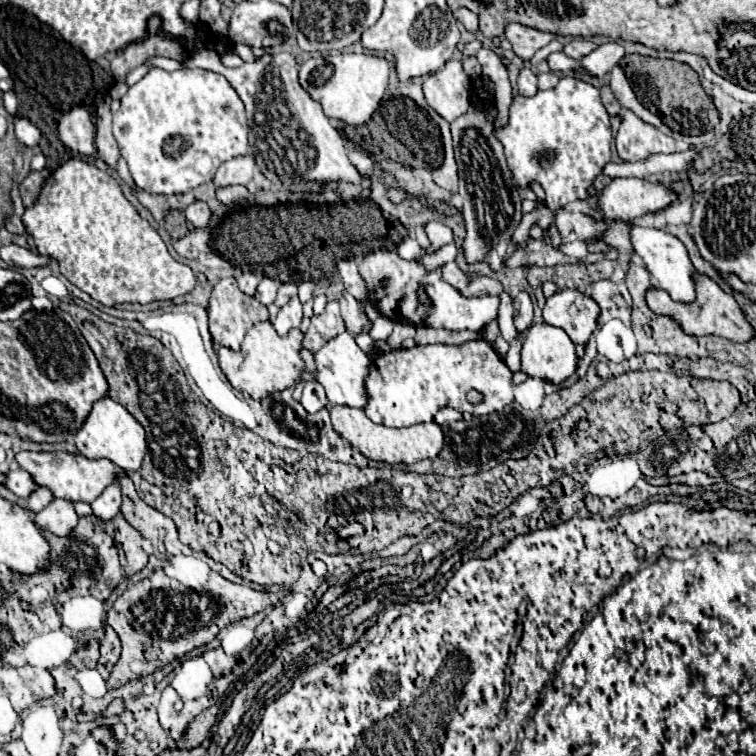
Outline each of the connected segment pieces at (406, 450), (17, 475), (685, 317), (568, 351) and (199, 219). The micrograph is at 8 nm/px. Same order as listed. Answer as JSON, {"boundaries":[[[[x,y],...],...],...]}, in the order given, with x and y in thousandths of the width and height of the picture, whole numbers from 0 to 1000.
{"boundaries":[[[[460,536],[437,538],[437,554],[439,554],[442,570],[450,573],[466,591],[476,594],[479,602],[484,602],[487,607],[495,607],[495,610],[516,612],[516,615],[526,615],[526,612],[545,615],[556,607],[566,607],[566,604],[571,607],[582,599],[582,594],[587,589],[587,573],[585,573],[582,562],[577,562],[577,560],[550,560],[545,565],[516,567],[516,565],[492,560],[481,549],[479,541],[463,541]]],[[[19,618],[19,620],[13,620],[13,626],[8,626],[8,644],[16,652],[21,652],[26,660],[32,660],[40,655],[40,649],[48,647],[48,639],[32,620]]],[[[918,361],[918,377],[921,377],[921,396],[915,401],[889,398],[881,385],[868,382],[868,380],[860,380],[854,385],[854,401],[870,417],[889,417],[892,425],[913,443],[952,443],[952,446],[960,446],[960,448],[976,451],[976,454],[995,448],[997,438],[987,427],[987,422],[968,390],[960,390],[937,364],[929,364],[929,361]]],[[[714,427],[696,438],[690,448],[690,491],[696,496],[743,507],[762,491],[762,483],[759,454],[746,435]]],[[[257,266],[254,271],[249,271],[243,276],[243,284],[257,300],[270,300],[278,290],[278,276],[275,276],[272,266]]]]}

